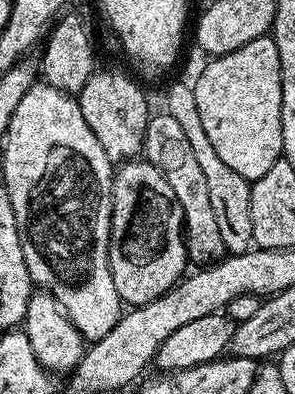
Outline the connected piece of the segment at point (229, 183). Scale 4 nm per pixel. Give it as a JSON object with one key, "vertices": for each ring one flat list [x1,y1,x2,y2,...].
{"vertices":[[175,83,167,91,166,114,172,115,185,132,185,141,189,141,190,148,198,162,201,174,205,176,205,182,209,189,209,201,213,204,213,214,217,217,218,232,221,233,221,241,225,241,225,249,232,255,243,254,253,247,253,217,249,217,249,197,251,196,251,183,241,177,239,173,233,173,229,165,217,157,205,129,201,126,201,117,197,117,197,97,194,86,188,83]]}

